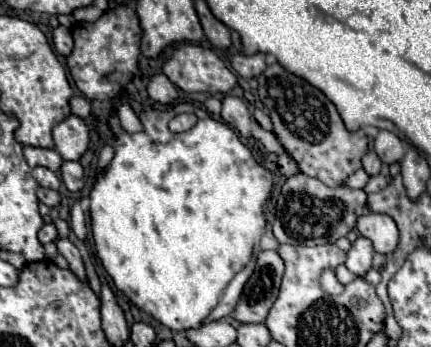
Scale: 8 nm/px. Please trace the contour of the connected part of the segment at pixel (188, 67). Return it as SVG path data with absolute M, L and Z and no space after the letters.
M185 43L163 65L169 81L187 93L229 93L237 85L237 77L211 51Z

